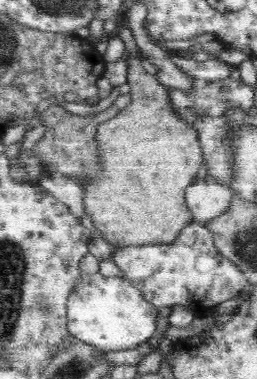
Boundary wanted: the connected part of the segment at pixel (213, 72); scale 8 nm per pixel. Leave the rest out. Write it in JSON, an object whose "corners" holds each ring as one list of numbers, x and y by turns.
{"corners":[[171,57,171,61,189,77,208,82,225,80,227,76,230,76,231,68,233,67,233,65,220,61,217,58,206,61,197,61,195,58]]}

